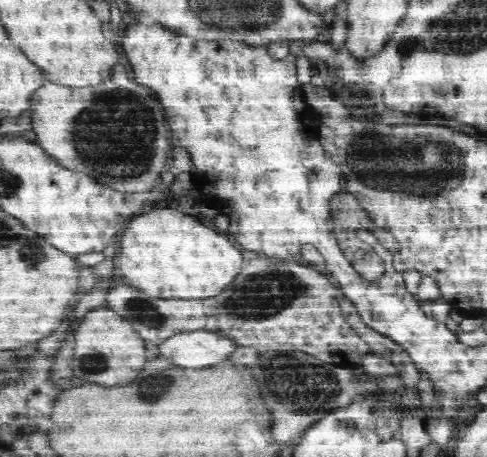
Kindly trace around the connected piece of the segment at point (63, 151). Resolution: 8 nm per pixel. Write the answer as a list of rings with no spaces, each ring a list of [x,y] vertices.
[[[121,55],[110,78],[92,86],[66,86],[47,80],[37,90],[31,116],[37,142],[70,170],[82,170],[122,192],[152,190],[166,164],[172,163],[169,117],[154,90],[135,81],[133,68]]]

